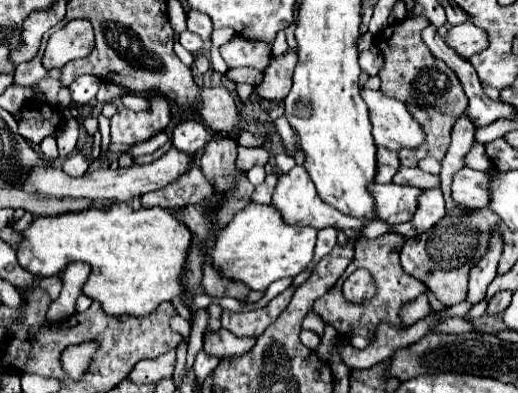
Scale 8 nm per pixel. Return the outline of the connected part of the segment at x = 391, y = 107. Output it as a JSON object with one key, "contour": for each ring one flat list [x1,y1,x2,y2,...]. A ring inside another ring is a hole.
{"contour":[[362,89,362,99,370,111,372,135,378,147,400,151,418,149,424,143,424,129,420,129,420,123,408,113,402,101,370,89]]}

